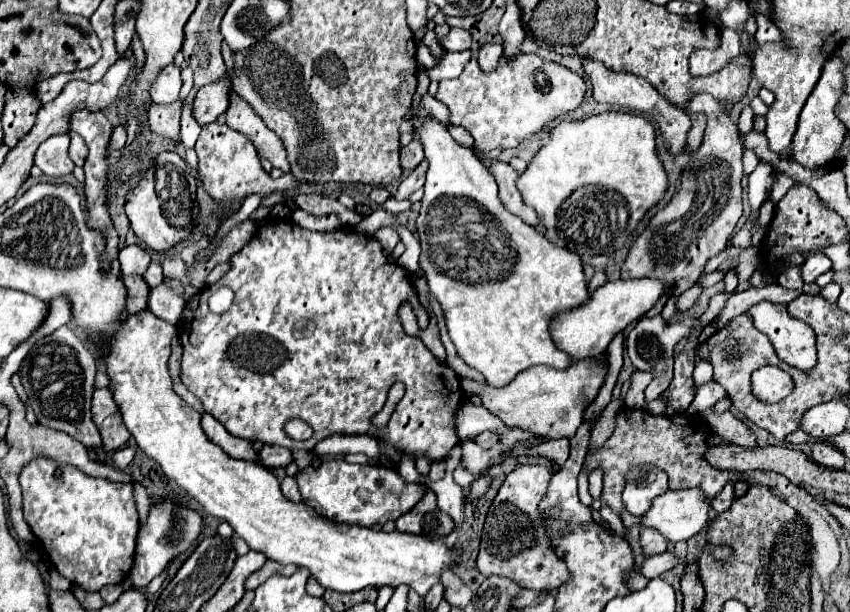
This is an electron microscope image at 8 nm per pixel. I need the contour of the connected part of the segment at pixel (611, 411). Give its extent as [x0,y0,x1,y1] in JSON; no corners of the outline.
[590,399,624,449]

